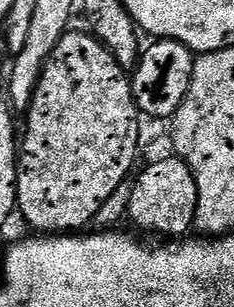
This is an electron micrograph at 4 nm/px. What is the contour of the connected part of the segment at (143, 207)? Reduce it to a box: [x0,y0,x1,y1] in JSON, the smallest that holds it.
[130,157,198,240]

